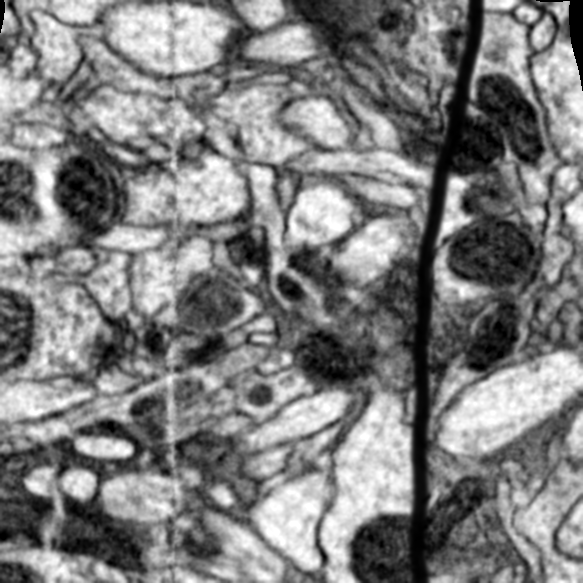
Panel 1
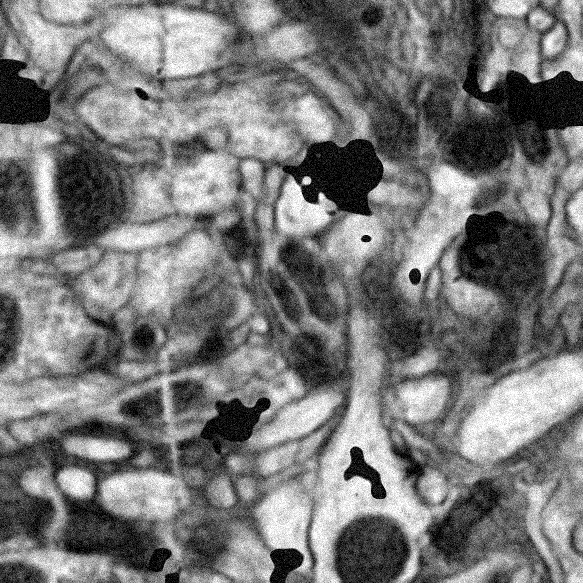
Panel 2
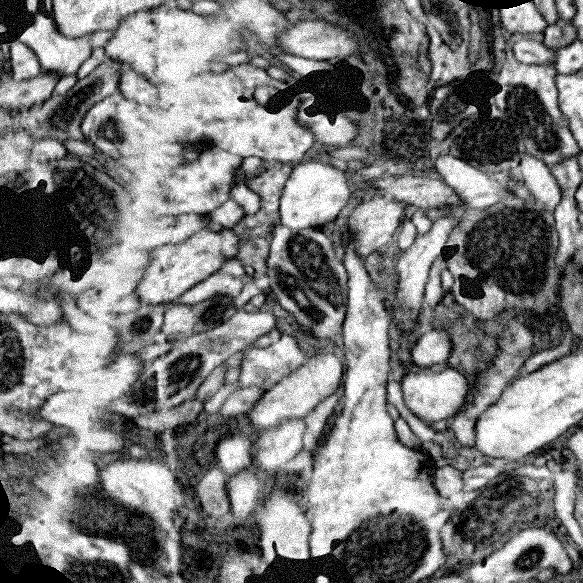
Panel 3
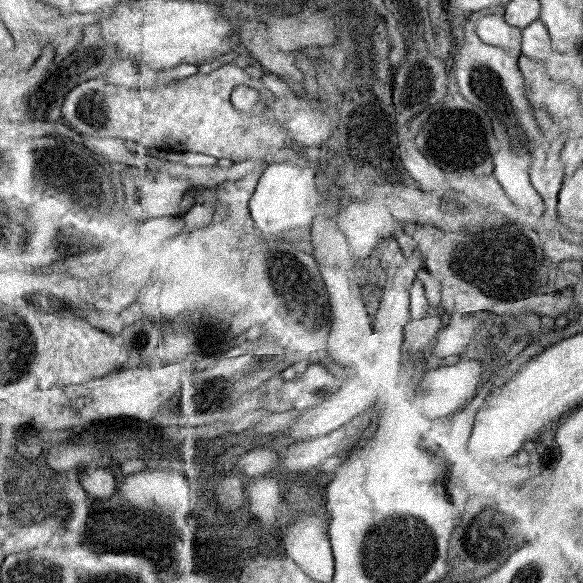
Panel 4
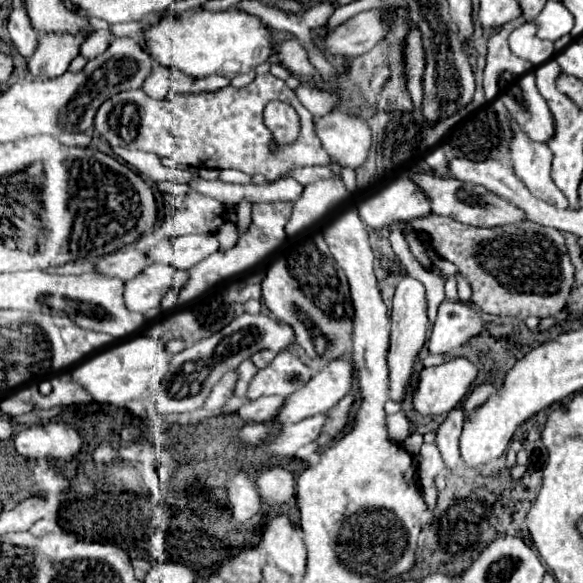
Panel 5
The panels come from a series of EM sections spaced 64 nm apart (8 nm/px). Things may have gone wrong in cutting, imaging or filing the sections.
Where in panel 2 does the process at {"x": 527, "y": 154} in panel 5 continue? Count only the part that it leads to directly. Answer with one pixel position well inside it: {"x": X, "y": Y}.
{"x": 533, "y": 202}

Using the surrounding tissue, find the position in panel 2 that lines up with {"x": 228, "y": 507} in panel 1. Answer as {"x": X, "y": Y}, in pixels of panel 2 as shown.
{"x": 231, "y": 505}

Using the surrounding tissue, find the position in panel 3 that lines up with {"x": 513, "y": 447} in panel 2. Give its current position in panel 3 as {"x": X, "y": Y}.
{"x": 534, "y": 442}

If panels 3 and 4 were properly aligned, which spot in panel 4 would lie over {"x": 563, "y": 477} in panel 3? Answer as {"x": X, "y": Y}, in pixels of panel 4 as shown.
{"x": 547, "y": 480}

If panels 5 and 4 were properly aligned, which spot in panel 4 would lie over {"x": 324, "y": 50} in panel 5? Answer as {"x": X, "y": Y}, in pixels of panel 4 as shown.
{"x": 296, "y": 40}

